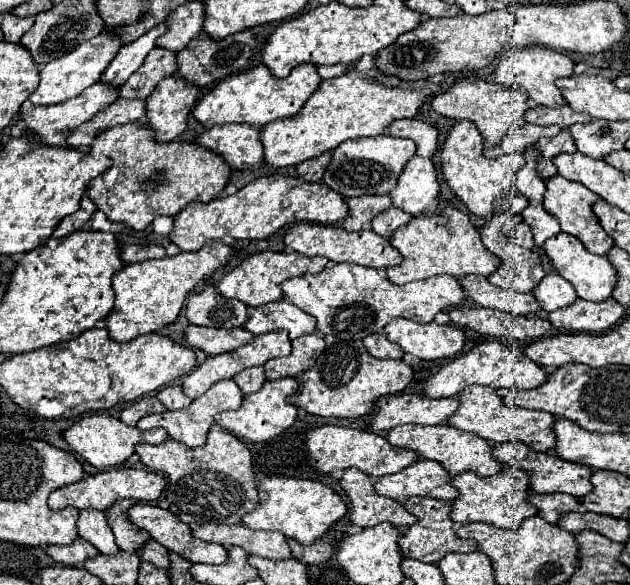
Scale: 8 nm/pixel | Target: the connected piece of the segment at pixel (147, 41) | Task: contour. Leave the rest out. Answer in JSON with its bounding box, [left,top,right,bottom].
[102,24,168,86]

